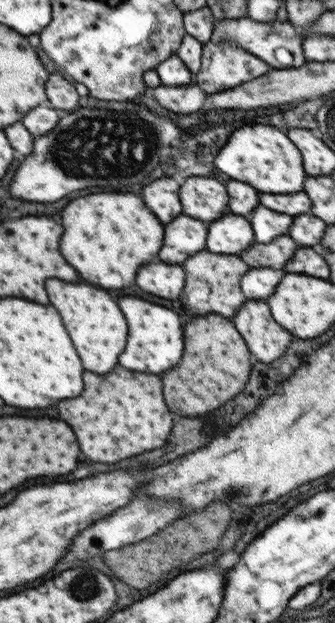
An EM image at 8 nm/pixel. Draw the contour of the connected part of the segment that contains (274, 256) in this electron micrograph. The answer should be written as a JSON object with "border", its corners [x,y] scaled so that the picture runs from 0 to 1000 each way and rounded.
{"border":[[[839,379],[803,392],[755,392],[719,404],[719,414],[749,430],[827,430],[845,433],[875,414],[887,392],[863,379]]]}

